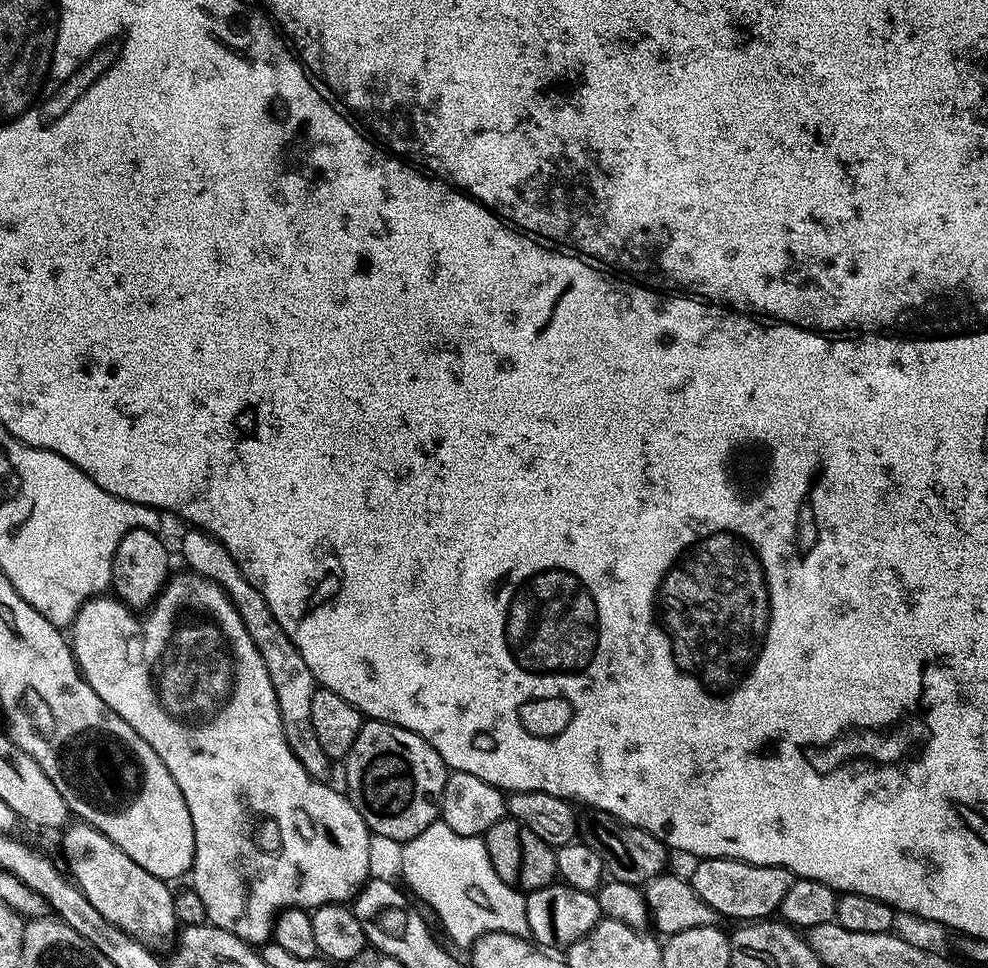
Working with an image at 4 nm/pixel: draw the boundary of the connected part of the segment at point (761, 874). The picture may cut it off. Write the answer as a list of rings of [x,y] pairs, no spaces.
[[[701,859],[690,875],[690,883],[700,900],[712,908],[717,917],[729,916],[735,922],[755,922],[771,917],[776,907],[788,899],[793,882],[790,870],[778,866],[758,866],[741,860]]]

